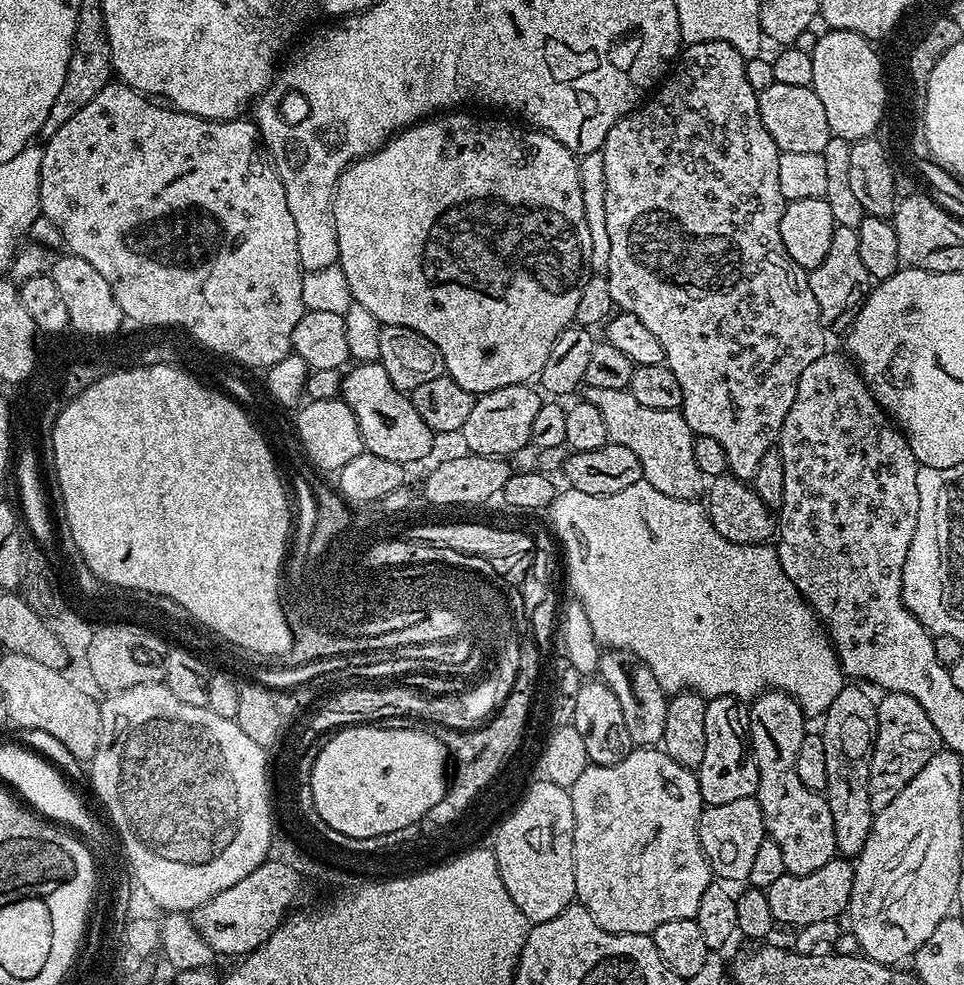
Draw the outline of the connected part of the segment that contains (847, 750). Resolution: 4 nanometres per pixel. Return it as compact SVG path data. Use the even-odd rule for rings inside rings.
M848 686L841 687L838 698L834 698L834 702L830 702L828 711L823 717L824 728L822 727L822 735L824 738L824 745L826 746L826 786L822 790L822 795L827 800L830 806L830 814L834 814L834 838L836 839L836 851L841 857L855 858L860 855L861 850L866 846L866 838L872 829L872 817L874 815L872 807L870 806L870 762L872 761L872 746L876 743L876 705L875 699L871 700L866 693L863 692L863 687L852 686L856 688L848 688Z

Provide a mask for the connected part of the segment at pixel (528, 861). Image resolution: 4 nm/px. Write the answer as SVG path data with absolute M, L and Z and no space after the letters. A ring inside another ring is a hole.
M537 784L508 823L496 830L495 853L502 886L532 924L550 922L576 900L574 882L574 806L569 789Z

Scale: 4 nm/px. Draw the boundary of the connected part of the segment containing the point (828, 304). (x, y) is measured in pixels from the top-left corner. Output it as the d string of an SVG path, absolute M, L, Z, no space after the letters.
M837 224L834 238L830 238L830 254L822 258L818 266L808 272L810 290L814 290L814 299L818 302L818 314L826 326L832 324L841 330L847 329L856 319L856 313L868 297L874 281L872 275L866 270L861 255L858 254L858 234L850 226Z

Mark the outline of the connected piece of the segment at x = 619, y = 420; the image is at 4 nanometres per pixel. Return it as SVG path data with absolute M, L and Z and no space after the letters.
M585 387L583 392L583 399L588 400L590 406L598 406L602 413L609 441L626 446L626 450L631 450L637 455L638 462L642 462L643 483L654 486L654 490L662 490L662 494L670 494L670 498L696 500L699 492L701 495L702 477L698 462L694 462L694 433L683 411L650 410L650 406L642 406L627 388L602 390Z

